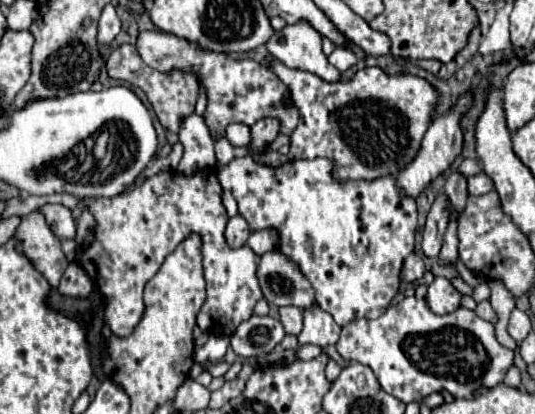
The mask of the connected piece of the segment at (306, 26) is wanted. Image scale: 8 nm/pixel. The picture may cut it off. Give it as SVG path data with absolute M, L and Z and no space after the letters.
M299 20L275 32L267 42L269 54L287 68L313 72L323 80L339 80L341 74L333 68L321 50L321 34L307 22Z

